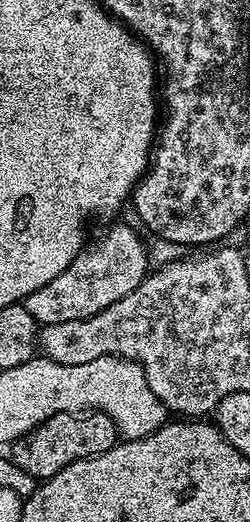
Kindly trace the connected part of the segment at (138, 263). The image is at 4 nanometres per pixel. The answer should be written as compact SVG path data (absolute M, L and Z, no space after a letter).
M113 226L106 234L82 246L81 251L51 280L25 297L23 305L41 326L67 324L67 320L87 320L95 312L103 312L115 300L123 300L147 277L150 269L149 251L146 243L129 226Z

